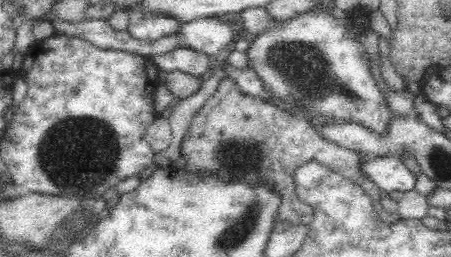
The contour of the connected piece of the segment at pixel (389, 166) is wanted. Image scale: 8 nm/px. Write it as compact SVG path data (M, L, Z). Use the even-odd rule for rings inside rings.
M397 154L368 157L364 171L378 184L379 189L387 193L405 193L415 190L417 186L416 173Z

